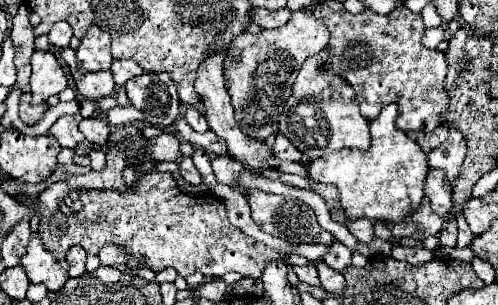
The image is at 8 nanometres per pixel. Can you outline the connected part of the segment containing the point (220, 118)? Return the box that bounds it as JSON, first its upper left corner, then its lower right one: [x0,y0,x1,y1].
[196,55,278,171]

